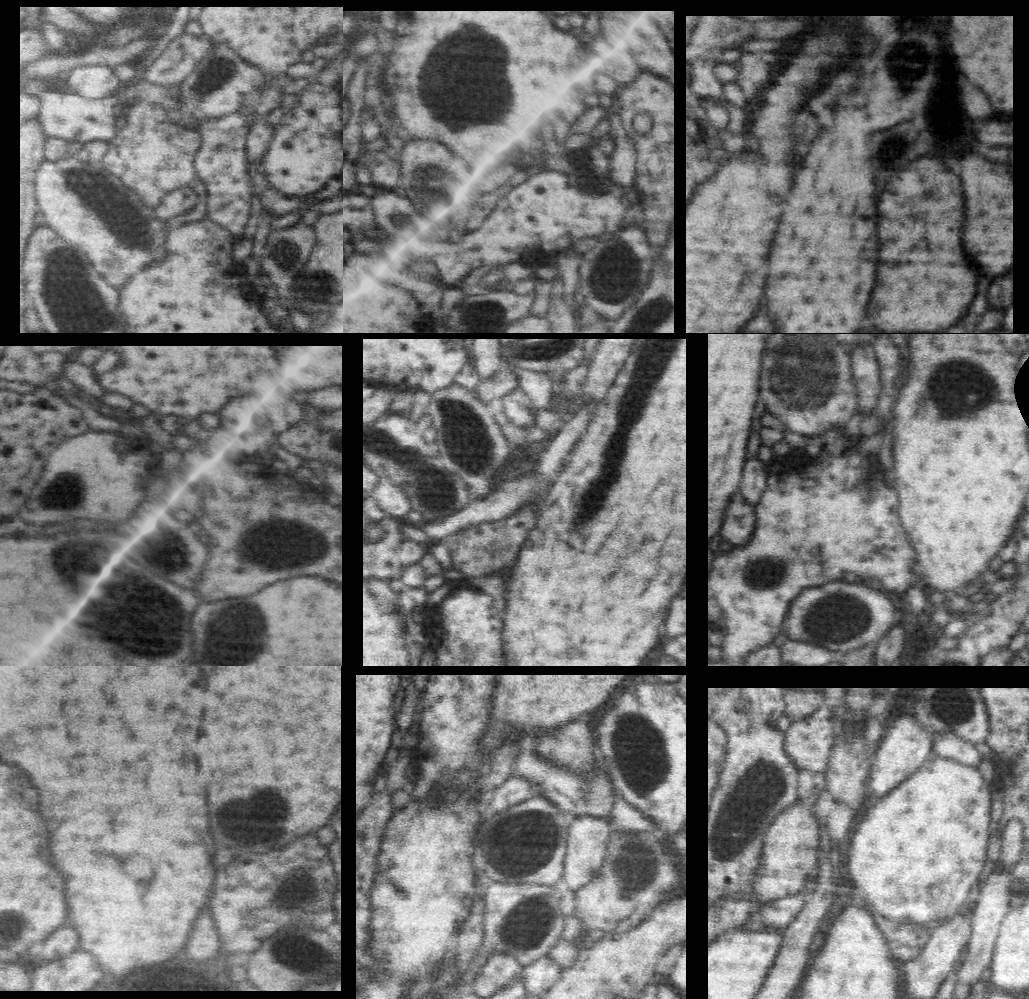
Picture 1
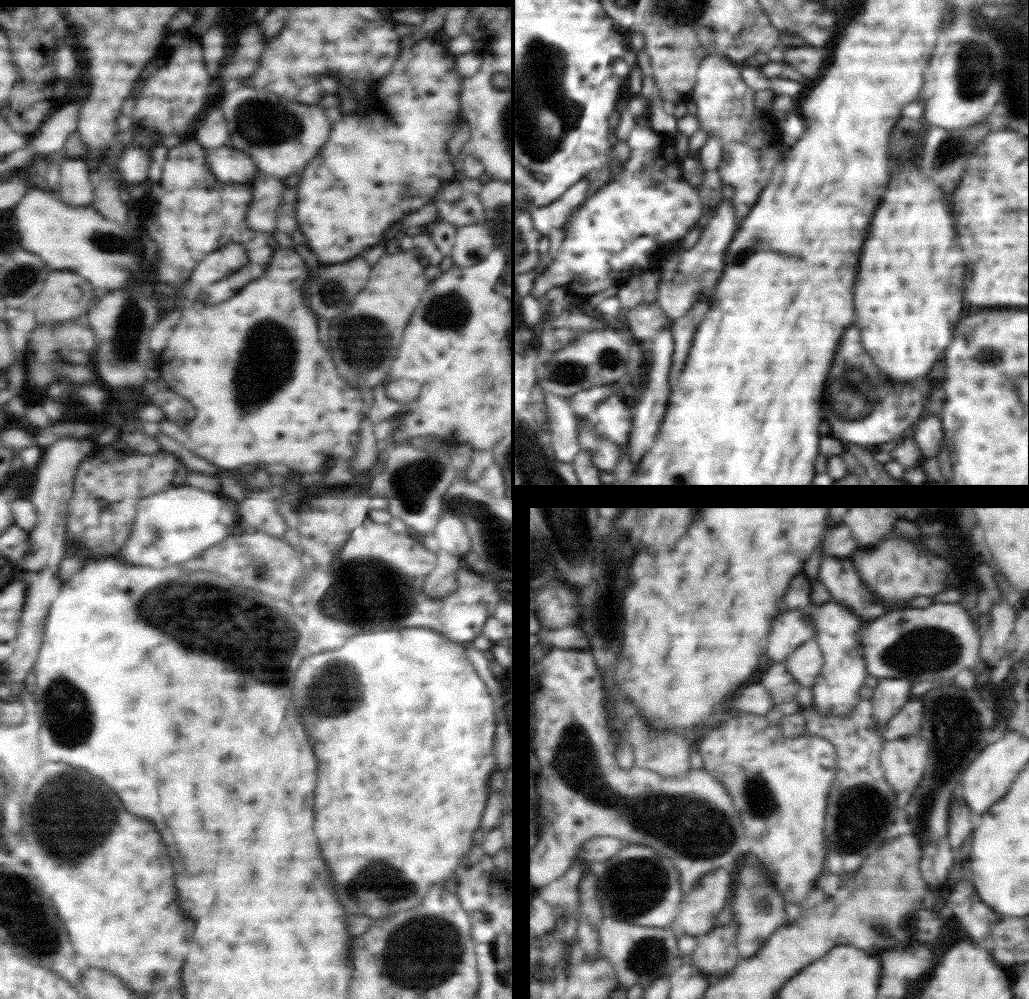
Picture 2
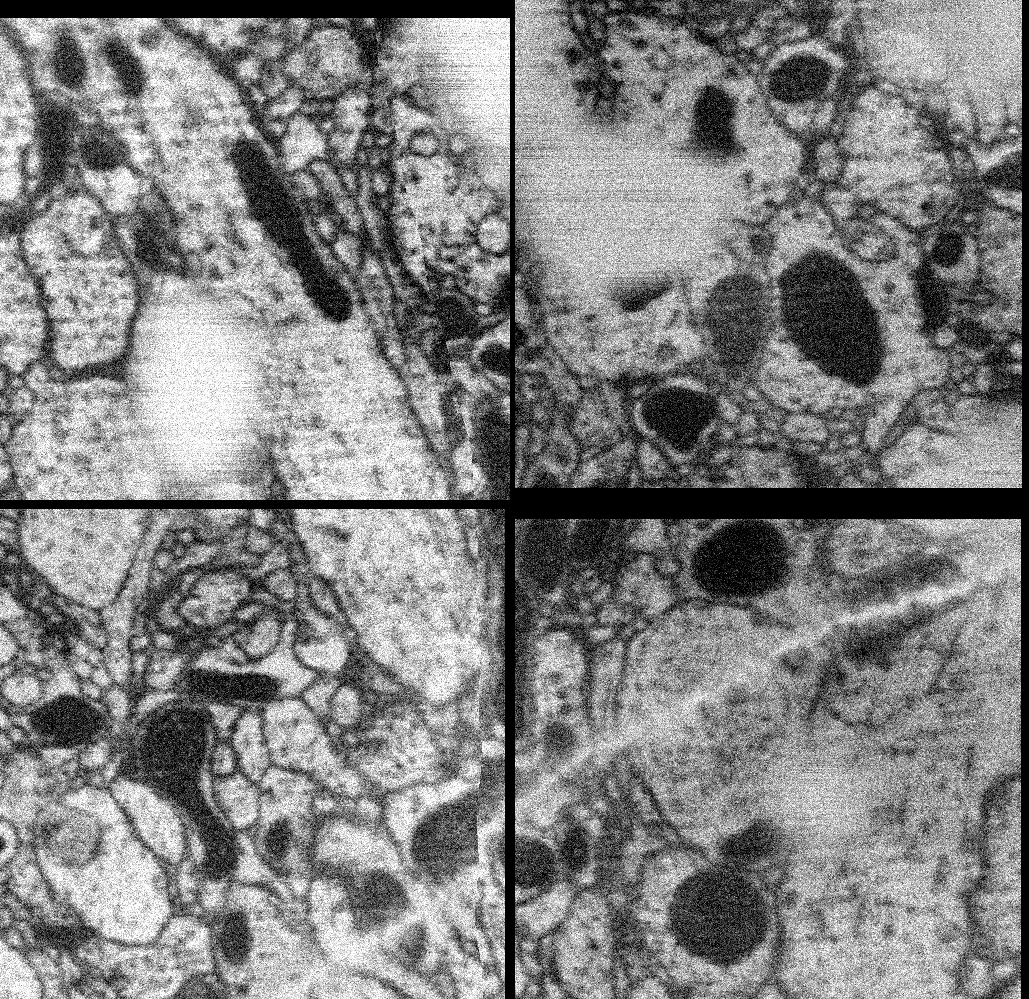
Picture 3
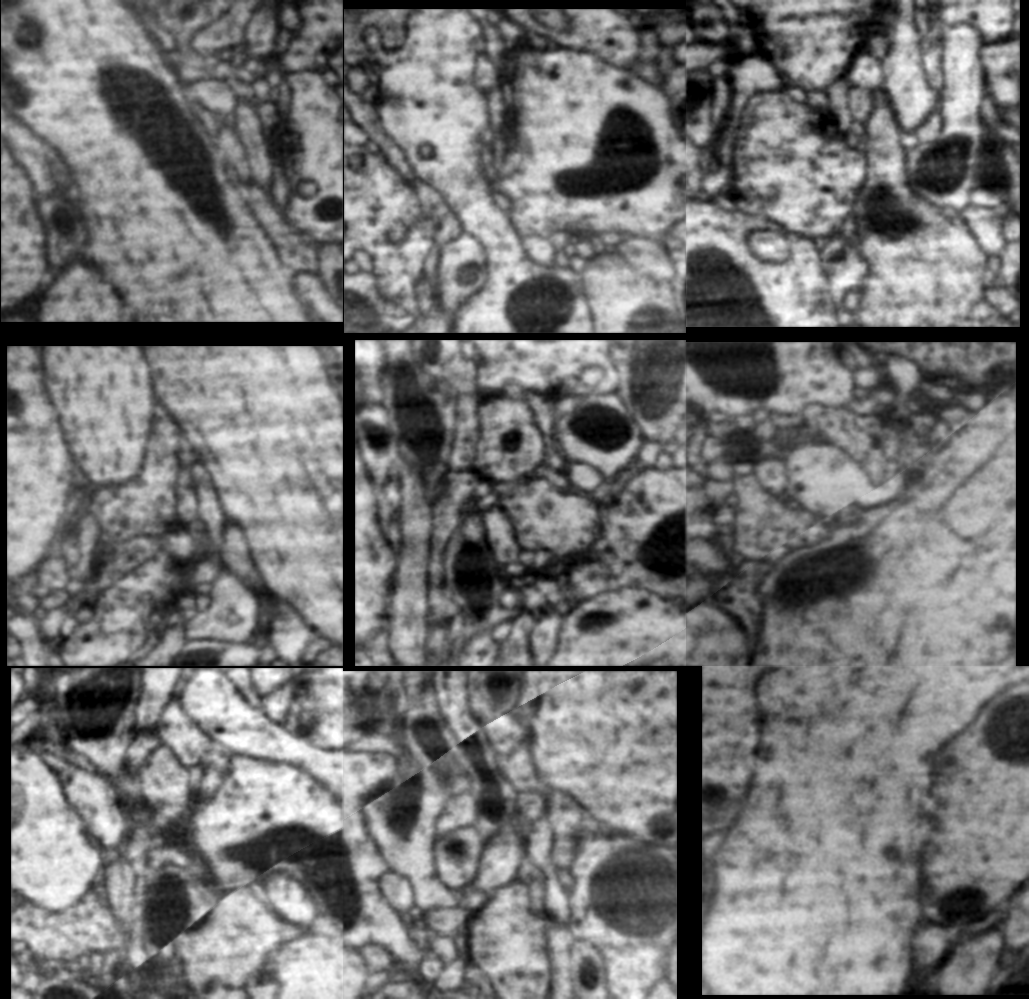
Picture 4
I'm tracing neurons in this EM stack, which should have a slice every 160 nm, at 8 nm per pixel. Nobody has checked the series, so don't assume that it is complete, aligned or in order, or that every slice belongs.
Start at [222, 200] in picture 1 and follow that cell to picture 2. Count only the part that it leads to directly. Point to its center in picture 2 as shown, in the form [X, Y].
[267, 191]

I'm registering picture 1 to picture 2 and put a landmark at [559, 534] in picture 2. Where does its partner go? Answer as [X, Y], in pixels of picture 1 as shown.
[471, 479]

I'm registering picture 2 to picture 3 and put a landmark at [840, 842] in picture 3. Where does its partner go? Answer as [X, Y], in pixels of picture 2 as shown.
[297, 882]

